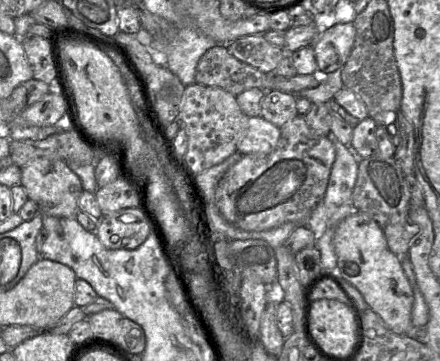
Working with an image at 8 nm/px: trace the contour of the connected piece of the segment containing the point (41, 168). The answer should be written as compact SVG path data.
M37 158L21 168L20 185L24 187L28 199L38 206L38 214L61 218L75 218L78 214L79 198L83 192L80 178L68 164L54 158Z

